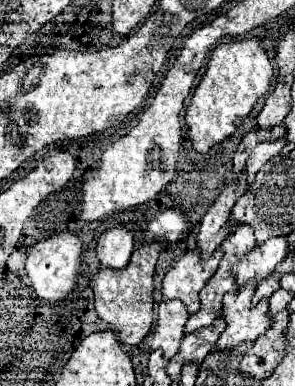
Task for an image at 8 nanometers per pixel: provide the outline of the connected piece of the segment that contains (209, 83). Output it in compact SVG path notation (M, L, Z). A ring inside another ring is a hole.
M233 38L231 42L215 48L209 58L207 72L195 88L185 114L187 138L193 148L205 154L215 144L229 138L249 116L255 102L269 90L271 78L271 62L257 38Z

